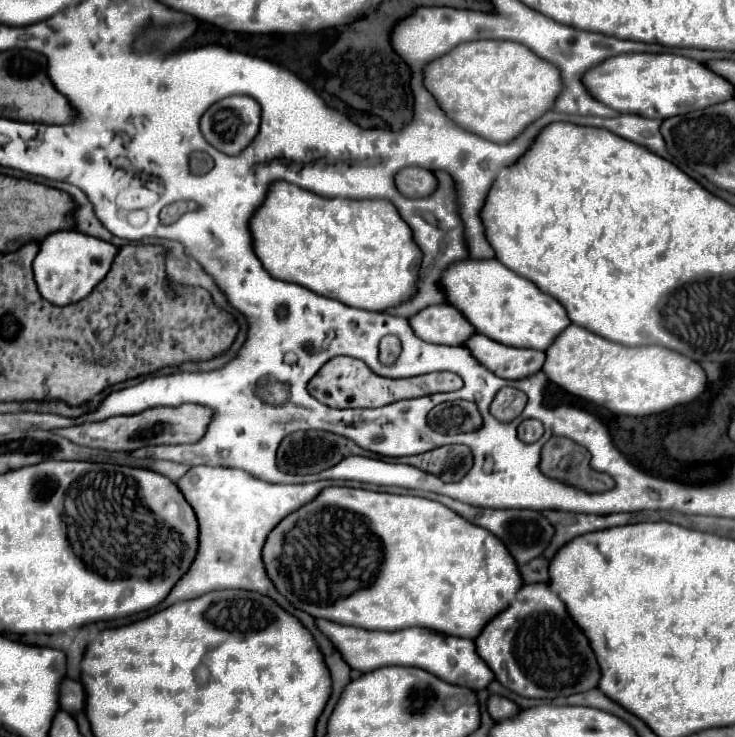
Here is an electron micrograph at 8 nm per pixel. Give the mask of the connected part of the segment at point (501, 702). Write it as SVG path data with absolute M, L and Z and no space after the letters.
M489 695L489 699L487 699L487 711L489 711L489 715L491 715L495 721L499 721L499 719L513 717L513 715L519 711L519 707L517 707L513 701L509 701L507 697Z

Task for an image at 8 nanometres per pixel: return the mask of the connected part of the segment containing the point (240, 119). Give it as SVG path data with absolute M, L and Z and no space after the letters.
M225 97L211 105L205 115L201 117L201 133L215 149L227 153L227 155L239 155L259 133L259 117L261 109L255 99L251 97Z

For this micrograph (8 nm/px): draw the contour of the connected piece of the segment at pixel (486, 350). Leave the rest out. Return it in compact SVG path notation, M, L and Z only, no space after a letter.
M481 333L465 341L471 355L491 373L503 379L523 379L537 373L545 363L545 353L537 349L517 349L497 343Z

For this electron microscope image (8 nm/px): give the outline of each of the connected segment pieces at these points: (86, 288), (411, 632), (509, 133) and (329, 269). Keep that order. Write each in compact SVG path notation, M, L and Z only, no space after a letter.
M57 231L47 235L41 241L39 253L33 261L33 271L41 295L53 305L69 305L81 301L107 275L117 251L119 249L113 243L79 231Z
M315 619L315 625L341 653L343 661L349 663L351 669L361 673L375 671L377 667L385 667L385 665L409 665L409 667L421 667L437 675L439 679L445 679L447 683L469 687L469 689L481 689L487 687L489 681L493 681L493 673L475 653L475 643L471 639L443 635L423 627L409 627L409 629L387 633L387 631L367 631L359 627L347 627L347 625L331 623L327 619Z
M487 39L461 43L447 55L427 63L423 69L423 85L455 125L465 127L467 131L481 135L493 143L509 143L509 139L515 139L533 119L537 119L539 115L553 107L557 95L563 89L557 67L545 63L537 55L531 55L531 51L525 45L515 41L487 41Z
M275 181L271 183L265 201L261 203L261 207L255 211L255 215L249 219L249 231L251 231L251 241L253 241L253 251L257 257L261 257L263 267L277 279L281 281L289 281L289 283L297 283L303 285L323 297L329 299L337 299L345 305L351 307L359 307L359 309L369 309L369 311L383 311L385 307L395 307L397 303L403 303L405 299L409 299L409 295L413 295L415 287L415 279L417 279L417 267L421 265L421 249L413 243L413 235L409 225L399 217L397 209L393 207L393 203L389 201L379 201L379 199L365 199L365 201L353 201L353 199L327 199L321 195L315 195L307 189L295 187L287 181Z

